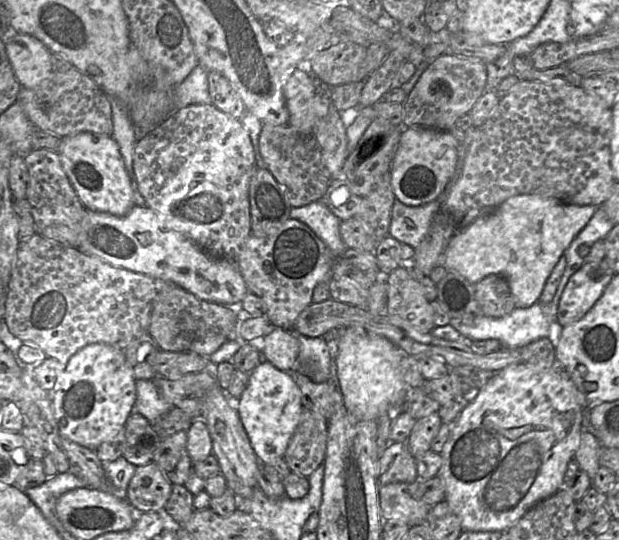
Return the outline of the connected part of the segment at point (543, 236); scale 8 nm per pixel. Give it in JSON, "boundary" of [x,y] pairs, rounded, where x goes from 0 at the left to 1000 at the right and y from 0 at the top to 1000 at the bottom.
{"boundary":[[[869,359],[821,367],[795,393],[733,433],[716,469],[716,491],[767,526],[788,509],[816,515],[834,570],[868,561],[879,528],[924,444],[942,426],[963,381],[929,380]]]}

